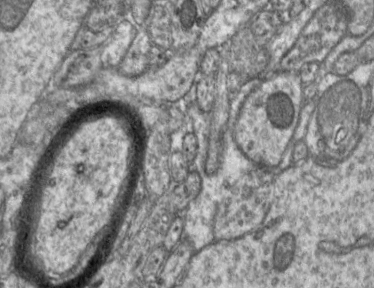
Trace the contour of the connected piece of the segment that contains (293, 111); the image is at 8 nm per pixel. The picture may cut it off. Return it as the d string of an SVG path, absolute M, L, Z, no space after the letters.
M276 71L244 100L234 128L234 140L245 156L256 165L276 167L292 138L303 104L303 84L297 72Z

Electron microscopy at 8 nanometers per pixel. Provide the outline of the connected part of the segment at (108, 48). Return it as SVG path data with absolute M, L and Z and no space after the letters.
M120 19L109 39L101 46L103 67L117 68L137 34L135 27L125 19Z

